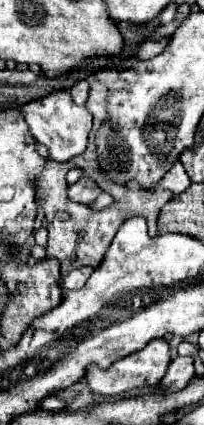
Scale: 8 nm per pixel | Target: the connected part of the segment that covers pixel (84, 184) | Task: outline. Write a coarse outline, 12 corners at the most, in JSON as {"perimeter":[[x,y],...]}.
{"perimeter":[[88,176],[70,186],[70,198],[90,204],[102,188]]}

